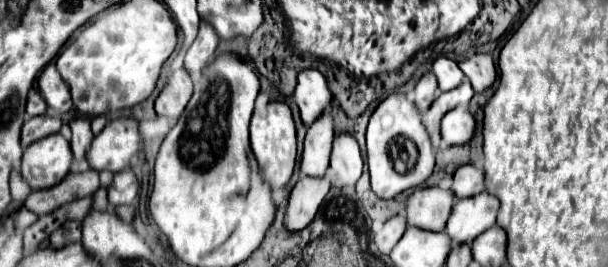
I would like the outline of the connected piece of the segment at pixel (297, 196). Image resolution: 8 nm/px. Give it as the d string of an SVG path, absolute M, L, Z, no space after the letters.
M301 177L289 195L285 221L283 221L285 229L289 231L305 229L313 221L319 205L329 193L329 187L331 183L327 177L321 177L321 179Z

